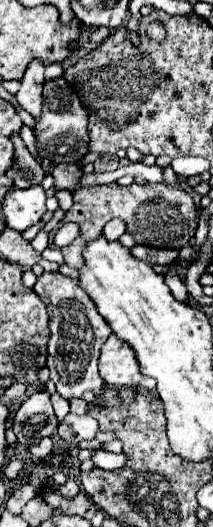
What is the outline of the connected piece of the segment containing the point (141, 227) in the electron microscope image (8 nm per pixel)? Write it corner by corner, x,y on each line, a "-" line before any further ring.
58,163
54,165
52,173
54,177
54,187
56,189
66,189
72,193
74,197
74,205
72,209
66,213
64,223
66,221
74,221
80,225
80,237
68,245
68,247
60,247
62,255
64,255
64,263
68,267
80,269
84,263
84,247
98,239
102,235
104,225
108,223
106,219
100,217
110,217
110,219
122,219
126,223
126,231
134,237
136,243
140,245
152,245
156,243
156,247
166,247
166,249
182,249
184,245
188,245
188,241
194,237
196,233
196,205
190,193
174,187
174,185
166,185
166,183
146,183
146,185
138,185
132,183
128,187
120,187
118,183
110,183
110,185
102,185
102,187
84,187
80,185
82,179
82,169
74,163

